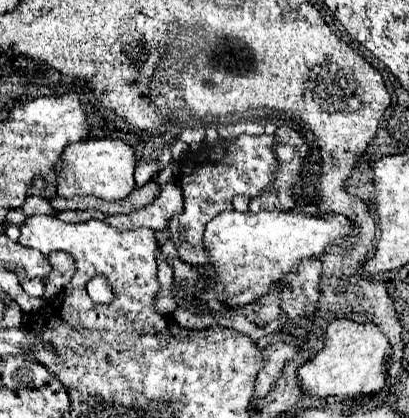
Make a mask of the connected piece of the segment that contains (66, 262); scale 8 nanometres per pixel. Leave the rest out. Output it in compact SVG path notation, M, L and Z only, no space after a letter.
M54 251L54 253L48 255L48 259L50 259L50 265L54 267L54 275L50 275L50 279L46 279L46 293L44 293L44 297L52 299L54 295L60 293L60 289L66 283L70 283L70 279L76 273L76 263L74 263L72 255L66 253L66 251Z

